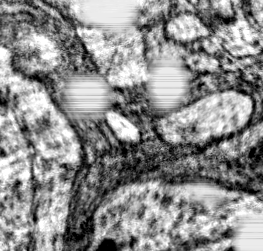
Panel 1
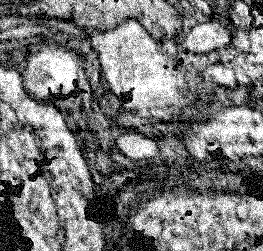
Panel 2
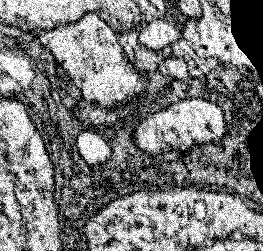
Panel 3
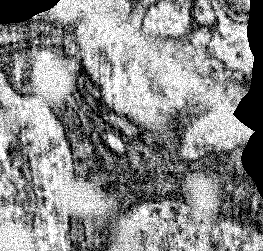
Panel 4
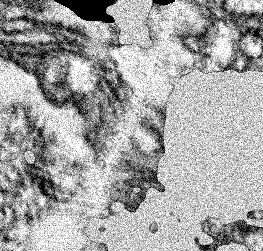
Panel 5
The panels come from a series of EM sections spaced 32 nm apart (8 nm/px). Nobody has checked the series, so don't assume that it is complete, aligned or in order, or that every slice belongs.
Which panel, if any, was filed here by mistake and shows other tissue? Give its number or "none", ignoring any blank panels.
none

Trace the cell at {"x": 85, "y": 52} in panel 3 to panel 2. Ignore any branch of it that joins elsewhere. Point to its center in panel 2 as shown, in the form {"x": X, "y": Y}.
{"x": 149, "y": 88}

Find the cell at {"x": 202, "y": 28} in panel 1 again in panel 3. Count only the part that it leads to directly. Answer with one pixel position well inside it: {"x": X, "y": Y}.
{"x": 158, "y": 35}

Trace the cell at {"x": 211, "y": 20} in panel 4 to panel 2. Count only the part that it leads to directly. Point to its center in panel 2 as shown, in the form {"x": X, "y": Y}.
{"x": 241, "y": 14}

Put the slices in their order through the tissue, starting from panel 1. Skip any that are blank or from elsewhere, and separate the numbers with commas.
1, 3, 2, 5, 4

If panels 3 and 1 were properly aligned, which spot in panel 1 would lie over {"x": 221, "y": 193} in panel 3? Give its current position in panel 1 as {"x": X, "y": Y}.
{"x": 234, "y": 191}

